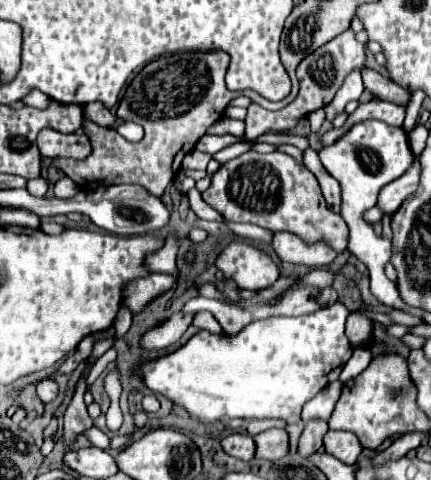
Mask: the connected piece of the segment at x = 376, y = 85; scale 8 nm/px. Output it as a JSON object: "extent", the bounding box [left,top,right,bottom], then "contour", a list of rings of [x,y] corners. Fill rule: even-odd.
{"extent":[362,68,408,104],"contour":[[[364,68],[362,80],[364,80],[364,88],[368,88],[378,98],[396,104],[408,104],[408,90],[402,90],[402,86],[396,86],[390,78],[382,76],[374,68]]]}

